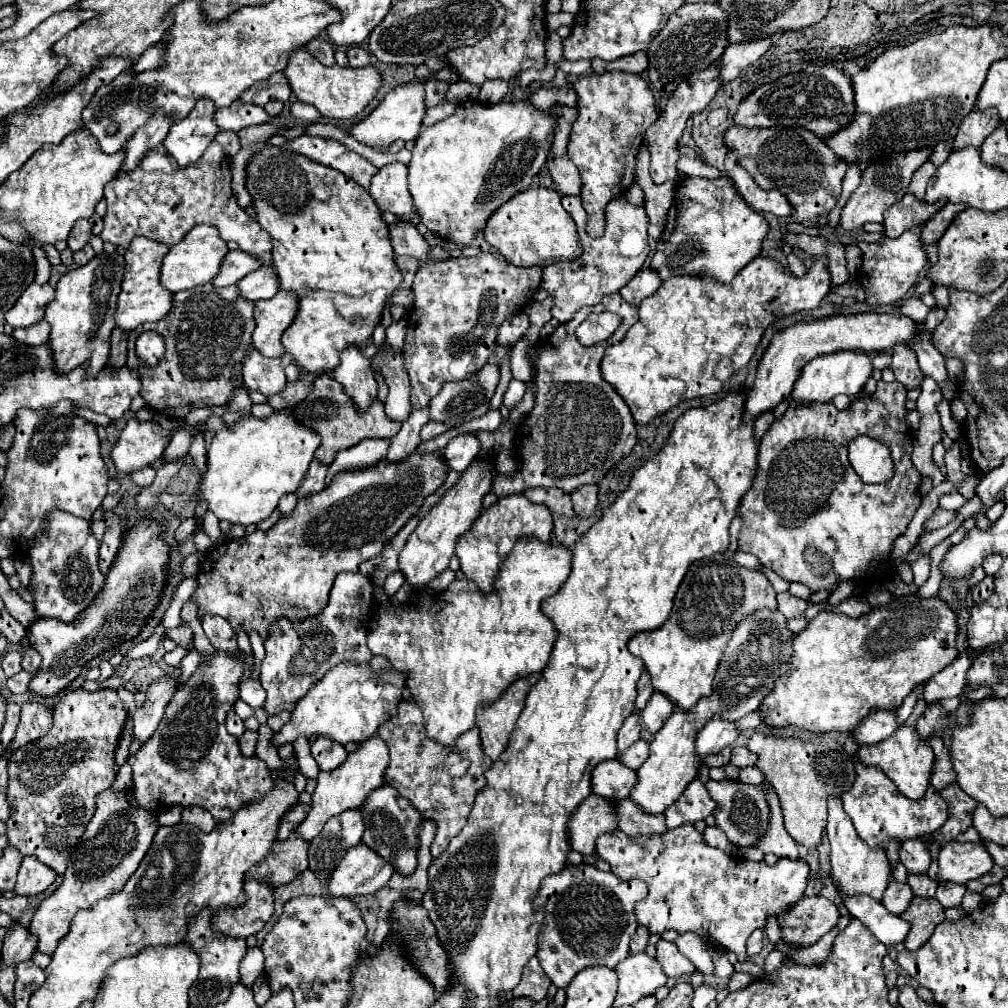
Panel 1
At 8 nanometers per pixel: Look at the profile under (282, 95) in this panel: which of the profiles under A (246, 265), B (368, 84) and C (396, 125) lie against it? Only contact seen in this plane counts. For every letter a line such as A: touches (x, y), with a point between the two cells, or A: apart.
A: apart
B: touches (287, 81)
C: apart

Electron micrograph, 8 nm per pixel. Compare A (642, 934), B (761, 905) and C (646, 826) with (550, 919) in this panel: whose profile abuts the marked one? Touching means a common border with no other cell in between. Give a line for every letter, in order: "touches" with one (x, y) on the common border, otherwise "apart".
A: touches (631, 939)
B: touches (642, 898)
C: apart

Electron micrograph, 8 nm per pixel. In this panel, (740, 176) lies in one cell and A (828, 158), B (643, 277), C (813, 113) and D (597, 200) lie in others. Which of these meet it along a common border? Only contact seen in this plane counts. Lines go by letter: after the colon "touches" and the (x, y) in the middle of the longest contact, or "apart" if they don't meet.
A: touches (768, 189)
B: apart
C: apart
D: apart

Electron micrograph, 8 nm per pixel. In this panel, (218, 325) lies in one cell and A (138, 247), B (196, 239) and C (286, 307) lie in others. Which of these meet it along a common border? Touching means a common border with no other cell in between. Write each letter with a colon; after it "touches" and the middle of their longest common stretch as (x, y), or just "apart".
A: touches (156, 321)
B: touches (191, 288)
C: touches (254, 322)

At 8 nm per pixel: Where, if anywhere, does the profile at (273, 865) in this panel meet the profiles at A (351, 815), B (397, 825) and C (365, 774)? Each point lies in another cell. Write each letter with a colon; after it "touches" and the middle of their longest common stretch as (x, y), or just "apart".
A: touches (307, 855)
B: apart
C: touches (302, 838)

